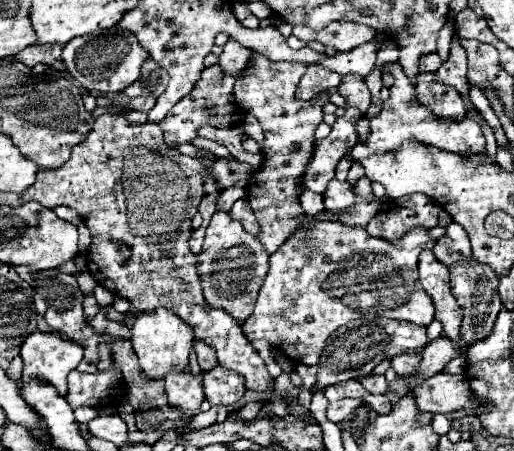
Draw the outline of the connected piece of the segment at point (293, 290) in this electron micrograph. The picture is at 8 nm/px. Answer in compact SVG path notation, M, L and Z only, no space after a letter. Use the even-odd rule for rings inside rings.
M304 215L304 225L270 255L270 269L258 293L254 313L244 321L242 331L250 341L266 339L294 363L314 366L330 333L348 321L380 315L428 325L434 319L434 309L432 299L418 283L416 263L420 251L432 247L434 239L428 237L424 227L410 229L398 243L386 243L370 237L362 227L316 221ZM408 265L410 271L406 269ZM388 287L390 291L382 293ZM332 299L346 305L332 305Z

